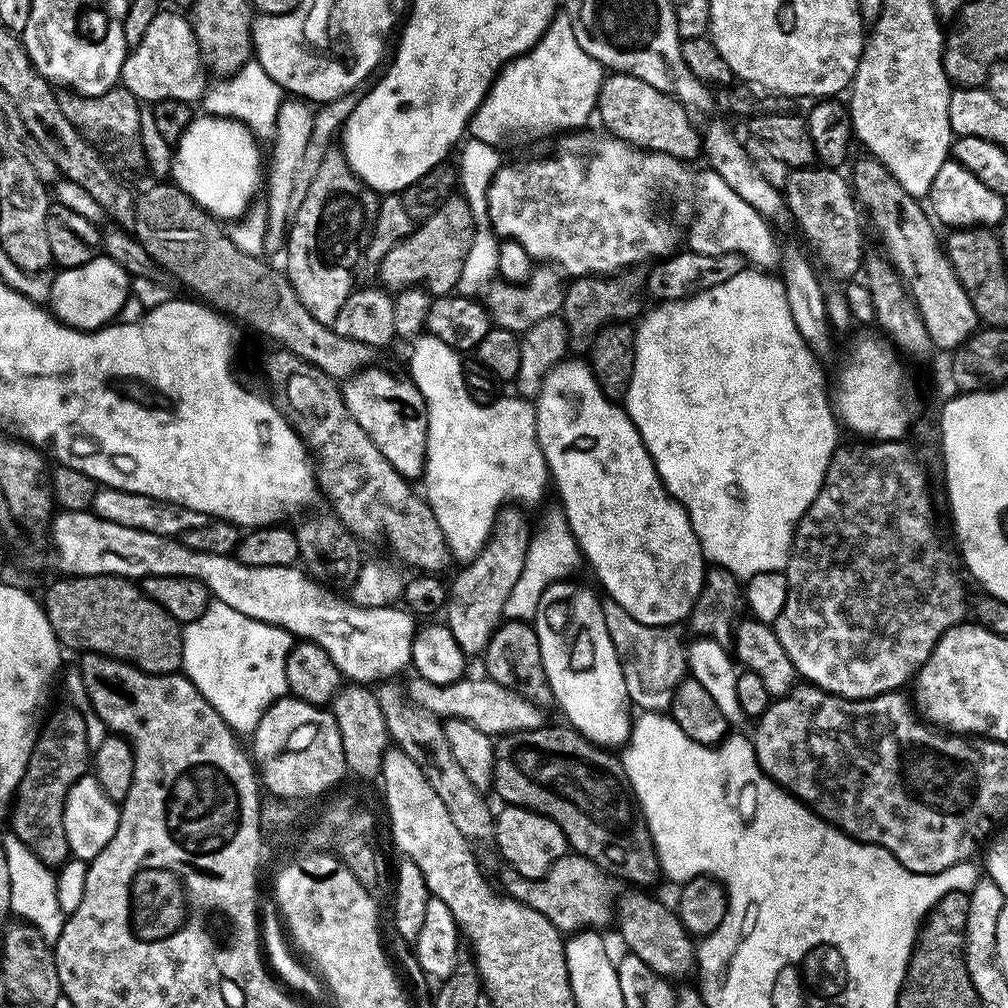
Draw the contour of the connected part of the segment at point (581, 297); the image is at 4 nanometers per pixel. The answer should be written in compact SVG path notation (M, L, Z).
M625 270L619 274L609 274L607 276L580 276L567 285L564 293L562 315L565 324L568 326L568 334L573 345L591 345L607 324L627 321L632 318L628 316L634 315L636 311L638 311L637 313L641 311L640 304L636 299L639 298L640 292L642 296L642 289L645 287L646 280L643 275L639 276L638 273L639 271L636 270Z

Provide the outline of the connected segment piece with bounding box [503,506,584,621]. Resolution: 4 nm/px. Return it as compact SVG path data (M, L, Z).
M553 506L544 516L542 526L537 534L529 539L526 564L516 586L511 590L510 598L504 607L505 619L531 621L537 612L538 602L542 594L552 584L574 576L579 564L583 563L580 548L568 528L563 509Z

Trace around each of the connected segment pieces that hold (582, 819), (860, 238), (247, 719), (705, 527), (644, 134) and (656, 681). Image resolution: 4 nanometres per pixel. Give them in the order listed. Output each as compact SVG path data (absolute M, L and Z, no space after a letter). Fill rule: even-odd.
M571 726L564 728L535 728L529 732L509 732L499 737L494 747L494 774L492 788L504 799L508 806L528 808L550 817L562 830L568 840L568 847L578 855L594 862L603 872L617 881L629 880L632 886L648 886L661 879L660 860L656 857L656 847L652 845L652 835L648 823L640 813L623 763L608 756L607 747L594 744Z
M823 166L798 168L789 171L788 181L782 189L787 211L792 212L802 235L816 251L819 267L829 272L836 280L848 282L861 271L866 259L864 253L864 228L860 225L858 201L849 177L840 170Z
M213 599L208 605L206 614L202 614L202 618L198 618L194 622L183 625L182 631L184 637L182 638L182 672L188 676L190 682L201 692L204 696L204 701L210 706L214 706L214 710L221 716L223 720L228 723L228 727L237 734L251 734L256 731L258 722L262 718L262 714L267 710L275 700L282 700L289 695L288 683L286 682L286 662L288 655L292 649L294 638L287 632L286 629L280 628L277 624L267 624L261 620L254 618L246 618L246 614L238 614L238 610L230 610L230 606L226 606L220 600Z
M745 270L734 274L734 278L726 278L726 282L722 282L722 286L710 286L710 290L702 290L698 294L694 294L685 300L666 300L655 305L653 312L645 311L643 313L644 321L639 325L635 325L636 334L636 353L634 354L634 378L630 378L630 386L626 390L626 394L622 398L622 407L627 412L628 417L634 422L634 426L638 430L638 434L642 438L642 442L646 446L646 450L650 454L650 458L654 462L654 466L658 470L660 480L666 486L666 490L675 498L681 506L686 510L686 514L690 518L690 522L694 526L694 534L698 534L700 545L704 551L705 561L711 562L717 568L725 568L726 571L732 573L737 578L749 578L763 572L784 572L788 567L788 557L792 555L792 539L796 533L796 524L802 518L802 514L806 514L806 510L814 502L814 498L818 494L818 490L822 486L822 482L826 478L826 470L832 461L832 455L836 452L838 441L836 441L836 428L838 429L838 417L834 411L833 401L830 399L830 388L824 385L824 368L818 359L812 347L804 341L804 338L798 326L794 324L794 314L790 314L790 302L786 302L786 290L784 289L783 279L777 278L775 275L769 274L767 271L761 270Z
M624 72L605 75L596 96L596 112L611 135L641 150L661 152L685 162L692 162L696 155L701 155L702 132L692 125L693 117L688 109L674 97L642 82L642 78Z
M605 599L602 614L606 618L606 630L610 630L610 642L618 654L622 674L626 678L628 698L637 709L645 712L667 713L672 706L674 690L686 676L686 648L675 636L671 627L659 628L638 622L618 602Z

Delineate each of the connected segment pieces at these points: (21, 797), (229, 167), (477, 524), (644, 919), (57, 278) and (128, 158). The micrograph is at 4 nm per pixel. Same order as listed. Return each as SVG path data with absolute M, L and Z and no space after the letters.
M65 706L54 712L43 721L43 735L33 746L20 785L16 787L10 805L10 821L12 820L10 832L11 835L17 836L22 846L29 848L42 863L60 866L70 856L64 825L66 794L70 786L74 786L74 782L78 782L78 778L82 778L89 771L90 749L86 738L84 713L71 706Z
M197 115L174 145L171 183L209 216L224 222L240 215L241 219L253 207L256 191L262 188L259 147L256 136L242 122L230 117Z
M421 334L411 343L407 375L415 381L426 402L428 433L426 434L426 462L422 477L422 495L434 510L438 526L442 526L444 541L456 562L467 562L478 555L496 525L496 516L501 509L519 502L521 505L536 504L550 488L548 464L538 442L536 433L536 405L531 399L519 394L479 404L468 393L464 381L464 368L460 365L461 353L446 346L442 338Z
M628 890L619 897L616 905L615 923L620 924L620 936L629 953L642 959L650 970L654 971L664 980L680 982L683 976L688 976L697 971L696 949L693 937L688 935L684 923L675 911L672 912L660 900L647 896L644 890Z
M103 254L86 262L86 266L60 268L57 273L52 276L50 308L56 319L69 328L99 330L113 323L130 295L128 273Z
M121 84L98 96L79 96L71 90L64 90L57 95L57 100L63 117L82 136L91 139L102 137L120 142L122 148L118 160L122 167L132 172L140 169L143 171L147 167L147 158L139 140L142 104L130 90L126 90Z

